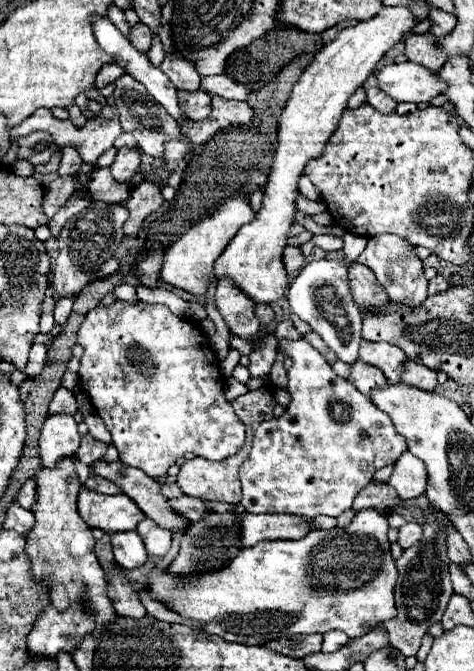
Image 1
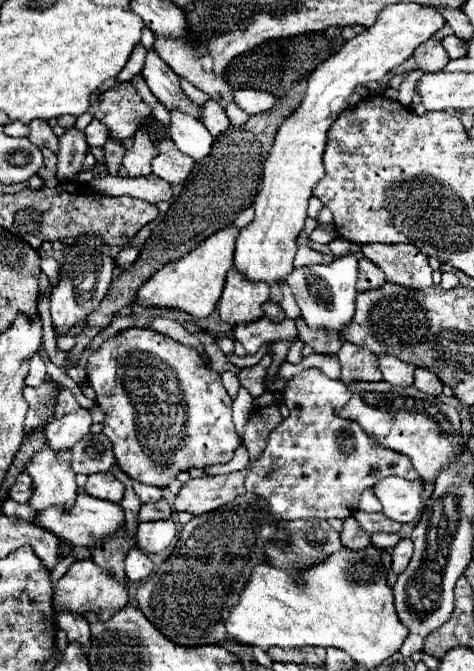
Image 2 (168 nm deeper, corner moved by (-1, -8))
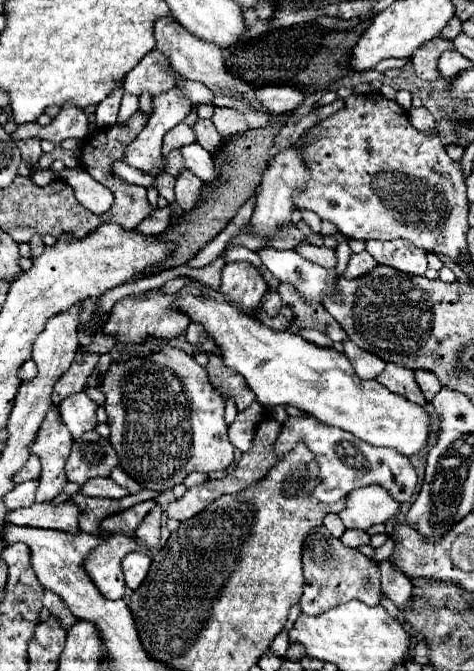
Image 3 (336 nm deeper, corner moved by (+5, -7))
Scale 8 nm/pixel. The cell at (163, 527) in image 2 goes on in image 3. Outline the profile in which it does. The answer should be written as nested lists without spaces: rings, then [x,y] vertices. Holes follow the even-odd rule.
[[[155,505],[145,519],[141,521],[141,525],[135,531],[135,537],[147,547],[153,549],[159,543],[159,533],[161,533],[161,505]]]

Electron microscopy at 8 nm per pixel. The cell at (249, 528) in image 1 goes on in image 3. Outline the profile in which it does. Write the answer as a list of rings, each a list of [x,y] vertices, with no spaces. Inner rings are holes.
[[[315,527],[303,549],[303,573],[305,573],[305,597],[299,601],[305,615],[321,615],[345,601],[359,599],[369,607],[379,605],[381,601],[381,583],[379,567],[361,555],[357,549],[345,547],[335,539],[325,527]]]

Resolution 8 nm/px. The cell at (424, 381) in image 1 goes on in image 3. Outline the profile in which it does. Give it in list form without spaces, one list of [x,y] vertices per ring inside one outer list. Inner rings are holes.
[[[417,369],[417,371],[415,371],[415,379],[417,379],[417,385],[419,385],[419,389],[421,389],[421,393],[425,395],[427,401],[431,401],[431,399],[439,393],[439,389],[441,389],[439,379],[437,379],[431,371]]]

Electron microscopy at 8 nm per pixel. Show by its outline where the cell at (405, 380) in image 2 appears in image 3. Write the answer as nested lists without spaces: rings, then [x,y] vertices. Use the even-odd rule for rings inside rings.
[[[387,363],[385,371],[377,377],[377,381],[383,387],[387,387],[389,391],[393,391],[393,393],[397,393],[397,395],[421,405],[421,407],[427,403],[425,397],[419,391],[417,383],[415,383],[415,375],[413,375],[411,369],[405,369],[397,363]]]

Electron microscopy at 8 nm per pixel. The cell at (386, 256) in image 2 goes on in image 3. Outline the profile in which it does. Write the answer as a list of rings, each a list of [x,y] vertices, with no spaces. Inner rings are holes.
[[[407,239],[367,241],[367,251],[379,265],[387,265],[413,275],[425,275],[427,253]]]

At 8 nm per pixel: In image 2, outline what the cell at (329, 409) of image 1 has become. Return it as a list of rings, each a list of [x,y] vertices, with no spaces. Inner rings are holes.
[[[307,368],[287,382],[283,402],[289,408],[289,416],[269,434],[267,448],[251,464],[251,470],[245,478],[245,490],[263,498],[269,504],[271,518],[275,518],[277,522],[301,518],[345,520],[347,516],[355,514],[361,492],[369,486],[375,486],[379,480],[387,476],[401,476],[407,480],[419,478],[407,456],[379,446],[379,442],[375,442],[375,438],[367,434],[357,422],[339,416],[339,410],[349,402],[349,398],[351,390],[341,380],[331,380],[317,368]]]

